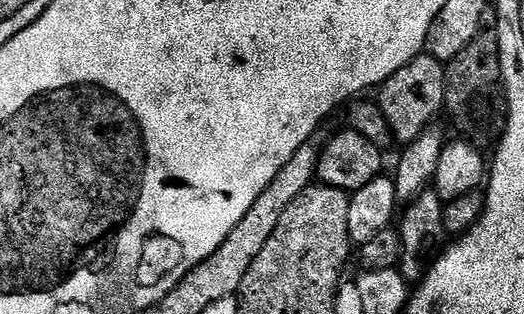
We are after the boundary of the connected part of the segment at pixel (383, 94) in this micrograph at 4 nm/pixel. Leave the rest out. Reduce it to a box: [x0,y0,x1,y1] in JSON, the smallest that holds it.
[377,52,447,144]

